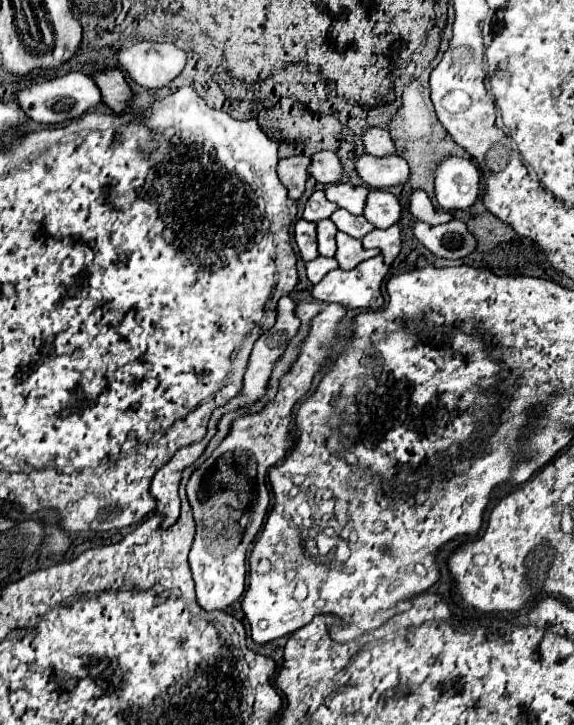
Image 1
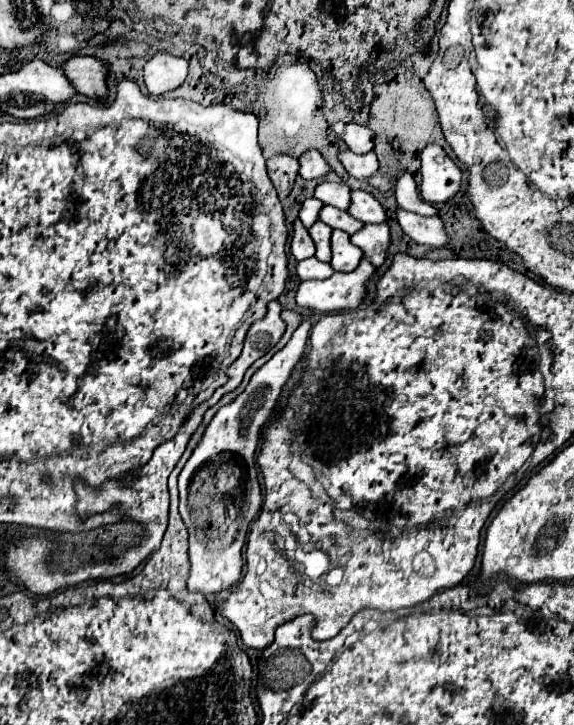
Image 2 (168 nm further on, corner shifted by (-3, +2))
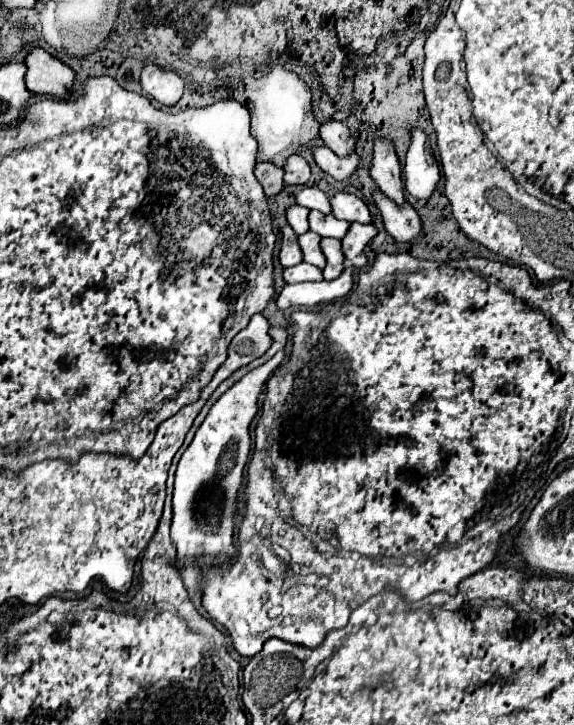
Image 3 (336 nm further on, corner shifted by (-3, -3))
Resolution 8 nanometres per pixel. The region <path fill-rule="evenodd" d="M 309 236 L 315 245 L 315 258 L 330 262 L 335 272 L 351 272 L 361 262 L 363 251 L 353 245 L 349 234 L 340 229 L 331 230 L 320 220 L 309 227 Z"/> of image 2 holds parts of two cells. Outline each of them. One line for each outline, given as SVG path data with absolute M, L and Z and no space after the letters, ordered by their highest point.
M318 220L313 223L312 227L309 227L308 232L315 245L315 258L321 262L330 262L332 258L330 246L331 228Z
M340 229L332 230L330 246L332 252L330 264L335 272L355 270L364 257L363 251L351 243L349 234Z

